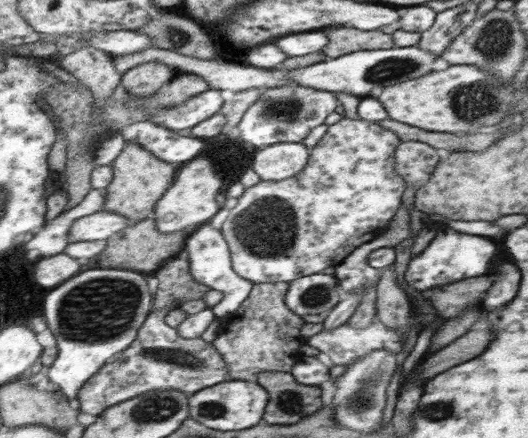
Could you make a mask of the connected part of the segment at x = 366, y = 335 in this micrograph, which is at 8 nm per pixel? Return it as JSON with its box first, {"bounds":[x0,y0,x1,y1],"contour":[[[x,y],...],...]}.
{"bounds":[306,320,401,369],"contour":[[[374,320],[368,328],[350,328],[348,324],[342,324],[334,330],[320,330],[314,336],[307,337],[306,342],[308,346],[325,353],[337,369],[349,367],[354,360],[370,354],[370,351],[386,349],[399,353],[401,340],[398,330],[386,328],[386,325]]]}

